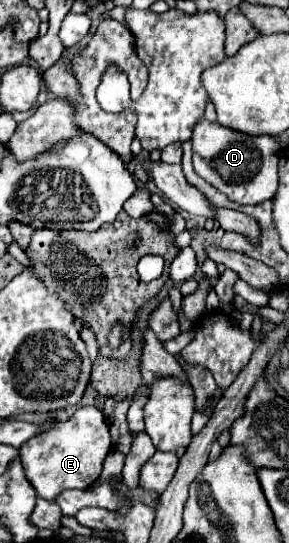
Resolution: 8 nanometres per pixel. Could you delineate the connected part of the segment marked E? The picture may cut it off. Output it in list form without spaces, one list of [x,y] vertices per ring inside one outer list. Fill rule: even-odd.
[[[87,405],[79,407],[71,419],[63,423],[59,421],[51,431],[27,441],[19,451],[27,479],[35,487],[37,495],[53,501],[65,489],[87,489],[89,485],[93,485],[111,449],[111,433],[103,411]]]

